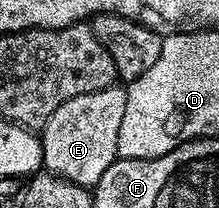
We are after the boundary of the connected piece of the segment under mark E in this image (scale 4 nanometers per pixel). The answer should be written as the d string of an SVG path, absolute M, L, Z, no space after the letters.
M113 84L105 90L74 96L74 100L66 100L66 104L58 107L39 135L44 153L43 169L57 178L95 188L98 180L102 180L102 172L118 157L118 128L122 128L127 95L123 85Z

